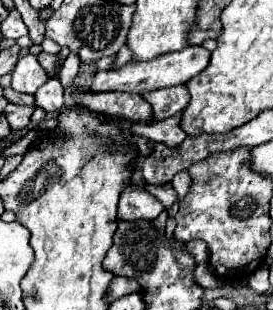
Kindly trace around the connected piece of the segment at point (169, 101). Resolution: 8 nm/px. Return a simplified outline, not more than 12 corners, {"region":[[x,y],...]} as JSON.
{"region":[[183,84],[143,94],[157,122],[189,102]]}

